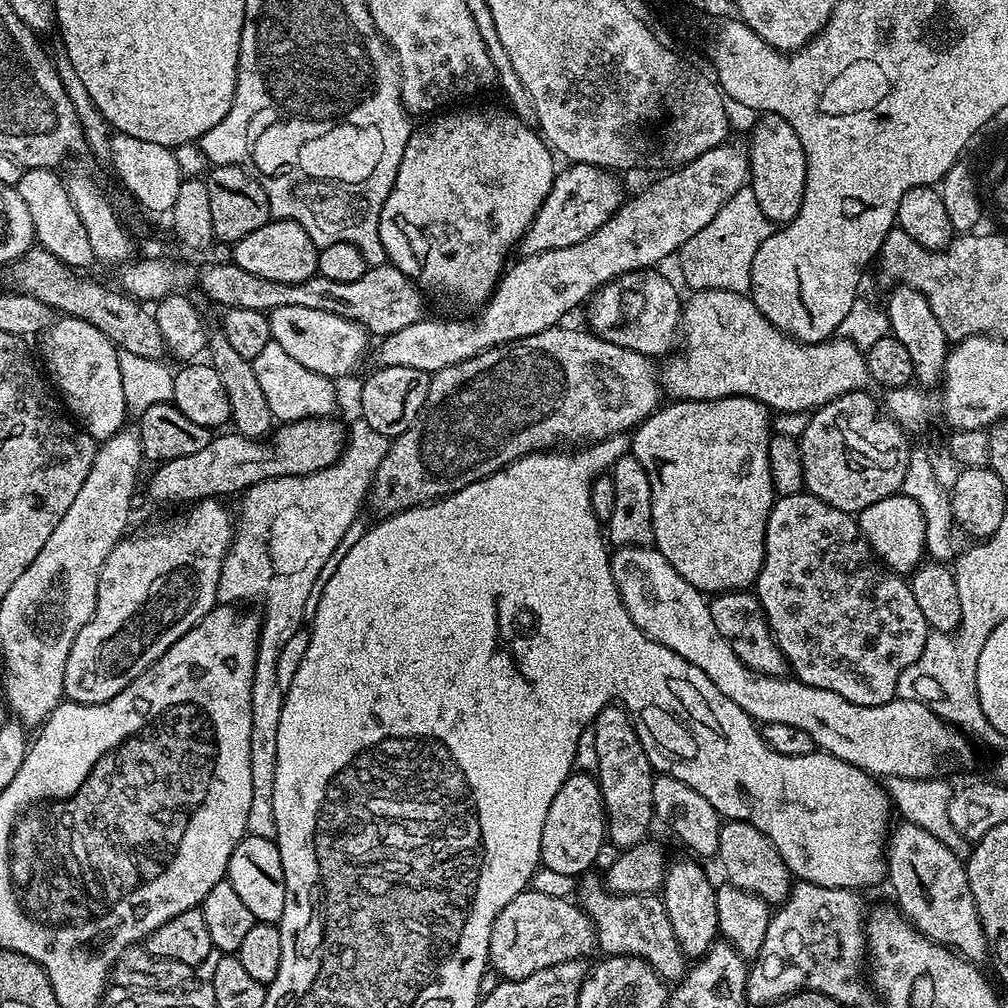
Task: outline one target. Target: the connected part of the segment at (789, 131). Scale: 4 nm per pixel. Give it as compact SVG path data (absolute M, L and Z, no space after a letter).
M764 114L757 120L760 121L753 126L752 137L746 140L750 186L758 206L762 206L762 214L766 214L773 226L783 226L794 219L802 206L802 194L806 190L806 154L802 142L798 142L798 134L794 134L794 126L790 126L786 118Z

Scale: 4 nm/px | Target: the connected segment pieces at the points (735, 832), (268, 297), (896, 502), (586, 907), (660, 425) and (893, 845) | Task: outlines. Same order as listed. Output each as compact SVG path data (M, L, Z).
M729 820L720 826L720 850L718 861L724 867L723 879L729 884L745 888L750 894L761 896L770 906L779 906L788 899L788 891L793 886L794 877L788 871L786 862L782 862L782 854L774 850L774 842L762 834L750 822Z
M227 262L228 264L212 264L209 268L204 268L200 272L200 288L213 300L216 304L221 304L221 309L227 310L230 308L241 308L242 310L258 310L262 313L273 312L278 306L306 306L310 310L326 310L326 314L338 314L342 318L346 318L350 322L355 324L361 324L365 332L371 334L376 338L383 338L394 334L398 330L404 329L406 326L414 326L414 322L425 319L426 312L424 312L424 299L426 299L425 293L422 291L419 284L416 281L411 280L406 274L402 274L402 270L398 270L390 263L377 264L370 266L366 270L366 274L362 274L362 278L358 278L358 282L330 282L330 278L322 278L318 274L311 276L309 280L303 280L302 282L270 282L270 278L258 278L258 274L250 274L250 270L242 270L242 266L238 266L234 262Z
M903 494L882 498L874 502L874 506L866 506L859 512L858 523L860 532L884 567L901 574L911 574L925 559L926 518L914 499Z
M585 875L579 881L578 903L596 928L599 951L604 951L608 956L636 956L647 962L665 982L683 980L686 957L678 946L678 938L674 938L674 926L670 926L663 899L656 894L622 896L609 890L601 877L599 880L592 875Z
M749 396L668 402L631 433L630 455L642 462L650 478L654 546L699 592L751 589L762 570L766 522L778 496L770 474L769 439L770 409Z
M898 824L891 829L886 845L886 880L892 883L896 907L917 932L934 943L959 952L966 960L985 959L989 955L988 940L978 918L965 861L921 826Z

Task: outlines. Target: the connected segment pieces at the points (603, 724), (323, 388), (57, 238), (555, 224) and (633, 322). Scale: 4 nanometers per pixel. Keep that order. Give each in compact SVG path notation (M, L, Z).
M609 706L602 709L590 725L594 734L594 750L598 750L595 777L600 781L604 799L607 839L619 850L633 848L649 839L648 827L654 824L654 769L625 708Z
M273 343L262 346L261 352L251 362L254 374L258 374L258 382L262 385L262 394L266 394L266 402L270 402L270 410L277 421L291 422L335 413L336 388L332 385L335 383L314 370L306 370L306 366L290 358L282 346Z
M26 168L14 187L22 202L26 202L26 210L30 210L30 222L36 235L35 243L50 250L50 254L54 254L54 258L58 258L63 264L77 270L88 270L91 264L97 263L97 258L90 246L86 226L82 224L82 218L78 218L78 210L74 210L74 202L70 202L70 194L60 174L50 168Z
M569 163L564 167L557 171L550 194L546 194L531 226L524 231L518 245L521 257L542 254L546 250L562 250L562 246L574 246L574 242L590 238L590 234L601 228L626 199L615 171L597 168L595 164Z
M660 270L623 272L619 278L602 285L591 297L587 308L588 320L592 323L590 328L595 335L643 356L667 357L673 351L671 348L676 344L676 336L678 340L678 329L682 324L682 299Z

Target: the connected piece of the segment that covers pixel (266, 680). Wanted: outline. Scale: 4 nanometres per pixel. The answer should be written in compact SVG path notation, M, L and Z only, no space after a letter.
M363 418L357 419L357 424L353 428L350 428L350 436L351 439L347 441L343 454L330 467L323 468L322 471L312 472L309 475L279 476L278 479L264 480L262 483L248 488L243 493L240 508L236 510L232 547L228 549L222 571L219 574L218 590L216 591L217 603L235 605L242 604L244 600L262 600L264 606L262 623L260 625L260 645L258 646L258 654L256 655L256 673L254 674L254 682L252 683L252 705L250 706L250 786L252 787L252 793L250 794L250 814L248 815L247 835L249 836L257 836L258 838L266 838L267 840L275 840L276 838L276 827L274 826L274 770L278 770L278 718L282 718L282 706L284 705L284 692L278 686L278 674L276 673L278 670L278 654L282 654L282 646L286 646L286 641L290 638L290 634L301 631L303 624L300 623L303 620L305 623L308 612L306 606L308 604L309 607L311 598L317 587L316 580L320 574L321 576L323 575L325 571L324 566L328 560L330 559L330 562L333 559L332 554L336 550L337 552L339 551L344 541L346 530L358 520L360 507L363 504L365 507L366 501L369 499L372 483L374 482L374 474L378 470L378 466L382 466L382 458L386 458L386 454L388 453L389 437L378 434L378 430L374 430L374 426L370 426Z

